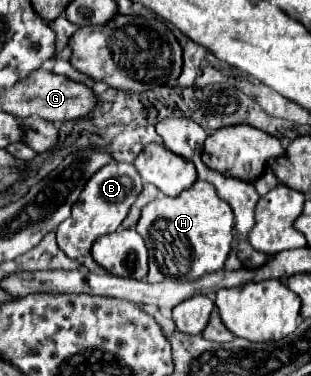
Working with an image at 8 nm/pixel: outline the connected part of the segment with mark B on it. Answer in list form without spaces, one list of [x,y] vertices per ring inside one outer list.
[[[110,162],[110,164],[102,166],[86,182],[86,186],[82,190],[82,196],[76,200],[76,204],[72,208],[70,220],[64,220],[56,228],[58,246],[72,260],[78,260],[78,258],[90,254],[90,248],[92,248],[92,244],[94,244],[96,238],[118,230],[118,226],[126,218],[130,206],[136,202],[138,194],[142,192],[142,188],[144,188],[144,182],[138,176],[134,164],[128,164],[128,162]]]

